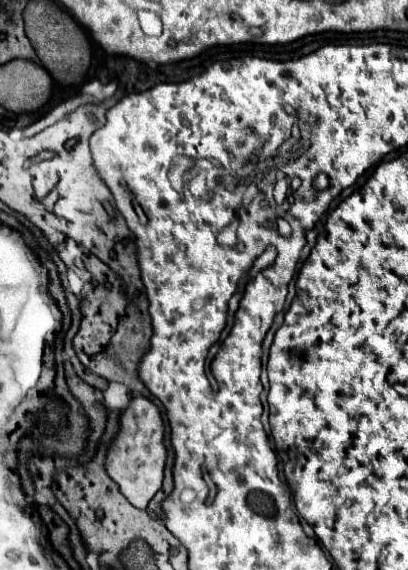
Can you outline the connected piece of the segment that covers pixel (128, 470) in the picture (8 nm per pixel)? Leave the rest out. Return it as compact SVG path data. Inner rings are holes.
M145 396L131 398L129 406L121 414L121 432L111 442L109 448L107 474L119 484L121 494L125 494L125 498L135 508L147 508L149 500L161 490L163 468L167 460L167 448L163 444L163 438L165 438L165 424L159 408ZM155 438L157 438L157 448L155 448Z

